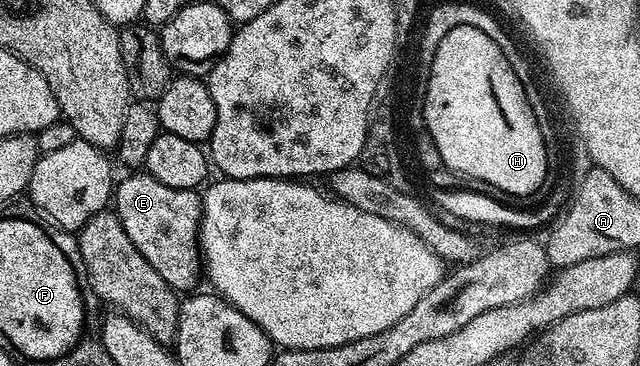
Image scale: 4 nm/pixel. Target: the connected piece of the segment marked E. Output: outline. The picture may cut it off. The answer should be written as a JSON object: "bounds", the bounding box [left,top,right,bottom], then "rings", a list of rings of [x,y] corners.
{"bounds":[115,173,203,293],"rings":[[[129,173],[115,187],[115,213],[123,221],[127,237],[131,237],[139,253],[147,257],[163,281],[178,293],[192,292],[197,278],[203,275],[203,256],[199,246],[202,208],[202,196],[196,190],[171,189],[171,185],[163,185],[148,173]]]}

